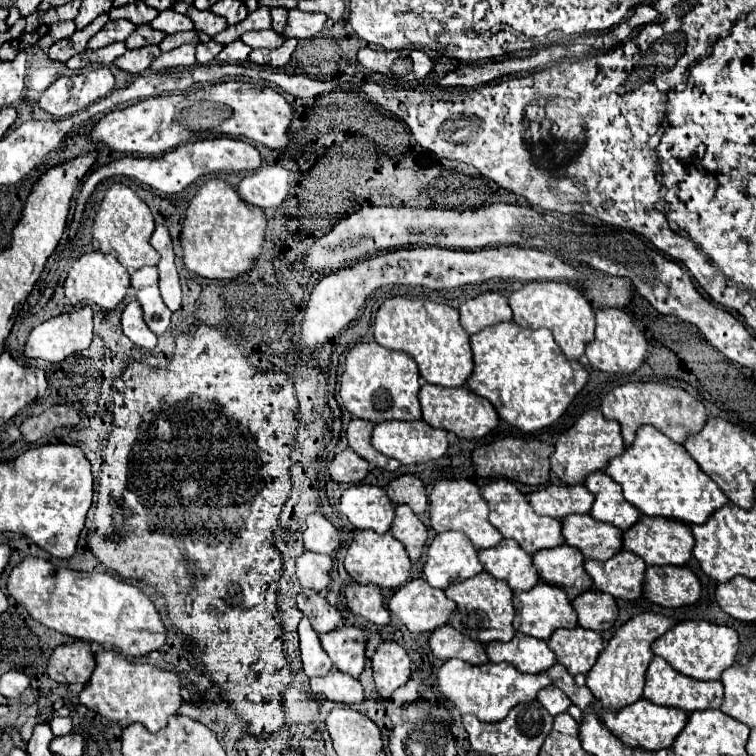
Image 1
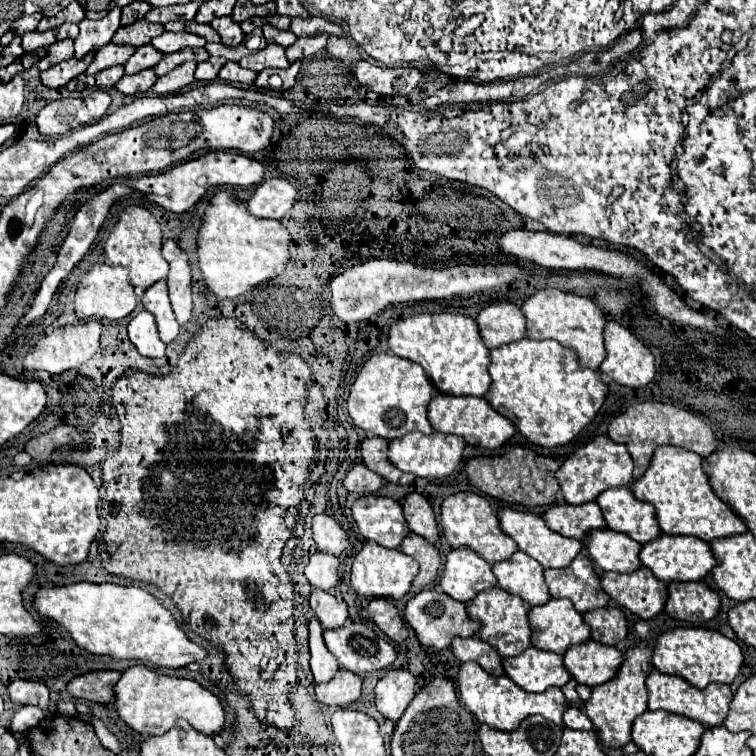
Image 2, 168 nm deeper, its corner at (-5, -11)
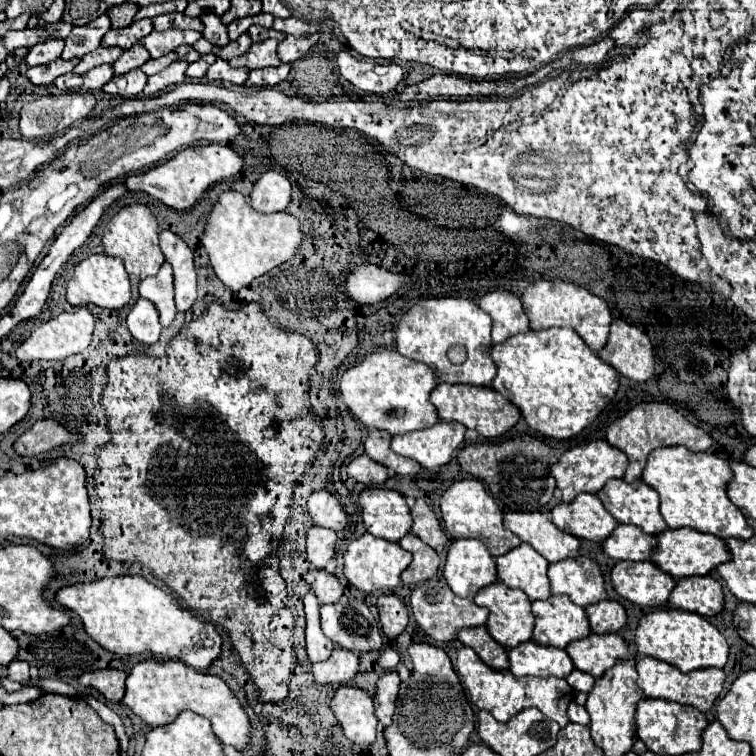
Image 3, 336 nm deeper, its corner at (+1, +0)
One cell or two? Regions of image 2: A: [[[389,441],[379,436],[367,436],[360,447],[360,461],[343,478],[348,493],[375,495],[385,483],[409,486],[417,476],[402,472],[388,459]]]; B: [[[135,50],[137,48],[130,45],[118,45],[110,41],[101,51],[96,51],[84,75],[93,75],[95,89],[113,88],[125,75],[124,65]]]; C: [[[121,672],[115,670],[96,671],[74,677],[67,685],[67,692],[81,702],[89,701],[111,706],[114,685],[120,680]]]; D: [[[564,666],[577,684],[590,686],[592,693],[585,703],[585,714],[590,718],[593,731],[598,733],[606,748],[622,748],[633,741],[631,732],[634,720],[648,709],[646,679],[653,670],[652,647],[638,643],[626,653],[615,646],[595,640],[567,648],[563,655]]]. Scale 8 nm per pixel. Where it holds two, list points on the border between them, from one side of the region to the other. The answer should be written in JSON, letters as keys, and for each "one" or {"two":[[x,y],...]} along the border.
{"A":{"two":[[359,461],[375,471],[385,482]]},"B":{"two":[[123,66],[117,64],[106,67],[93,75]]},"C":"one","D":{"two":[[625,653],[617,673],[609,680],[592,688]]}}

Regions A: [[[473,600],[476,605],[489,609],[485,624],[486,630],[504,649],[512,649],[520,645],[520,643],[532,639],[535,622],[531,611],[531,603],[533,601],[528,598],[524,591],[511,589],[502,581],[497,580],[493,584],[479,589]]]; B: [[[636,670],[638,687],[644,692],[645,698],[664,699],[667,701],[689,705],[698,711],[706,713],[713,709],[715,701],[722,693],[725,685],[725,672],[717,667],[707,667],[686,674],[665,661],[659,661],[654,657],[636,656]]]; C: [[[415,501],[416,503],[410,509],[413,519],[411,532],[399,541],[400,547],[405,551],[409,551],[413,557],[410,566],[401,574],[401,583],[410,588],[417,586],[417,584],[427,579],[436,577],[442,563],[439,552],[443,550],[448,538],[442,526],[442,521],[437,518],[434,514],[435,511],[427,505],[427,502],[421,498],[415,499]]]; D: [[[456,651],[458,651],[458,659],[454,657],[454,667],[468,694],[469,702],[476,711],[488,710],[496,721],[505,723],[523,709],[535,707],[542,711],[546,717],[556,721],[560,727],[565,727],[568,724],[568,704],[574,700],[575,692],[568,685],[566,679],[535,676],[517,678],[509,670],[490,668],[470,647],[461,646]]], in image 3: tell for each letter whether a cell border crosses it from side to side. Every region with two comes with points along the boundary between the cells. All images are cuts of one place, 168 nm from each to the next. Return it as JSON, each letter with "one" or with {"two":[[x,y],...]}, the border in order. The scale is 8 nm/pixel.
{"A":"one","B":"one","C":{"two":[[411,532],[419,536],[438,552]]},"D":"one"}

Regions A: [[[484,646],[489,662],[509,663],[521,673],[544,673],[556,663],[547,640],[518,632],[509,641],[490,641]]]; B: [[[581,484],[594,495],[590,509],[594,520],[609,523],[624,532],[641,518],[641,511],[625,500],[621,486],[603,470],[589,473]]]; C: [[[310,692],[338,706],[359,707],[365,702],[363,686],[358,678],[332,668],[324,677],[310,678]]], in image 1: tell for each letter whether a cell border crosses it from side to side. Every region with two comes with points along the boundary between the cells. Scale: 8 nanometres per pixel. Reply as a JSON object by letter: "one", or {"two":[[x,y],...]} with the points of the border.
{"A":"one","B":"one","C":"one"}

